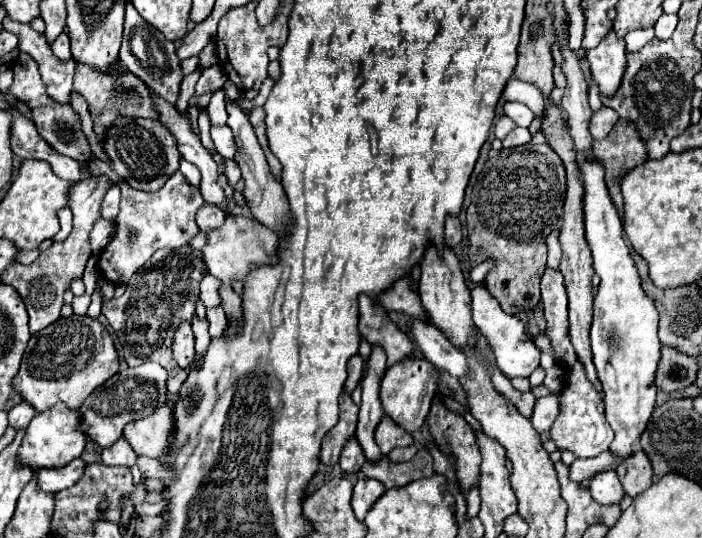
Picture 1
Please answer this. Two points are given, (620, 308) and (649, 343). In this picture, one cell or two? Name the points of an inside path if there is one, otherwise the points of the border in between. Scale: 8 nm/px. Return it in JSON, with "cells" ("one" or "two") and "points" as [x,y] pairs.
{"cells":"one","points":[[637,321]]}

